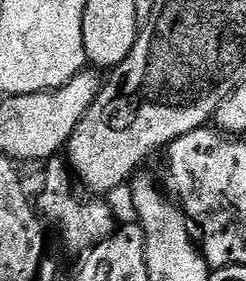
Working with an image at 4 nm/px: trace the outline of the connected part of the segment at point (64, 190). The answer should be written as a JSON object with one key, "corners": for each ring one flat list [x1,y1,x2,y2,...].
{"corners":[[59,154,45,161,44,168,46,173,42,176,42,193,38,200,36,196,36,211,43,221,55,220,58,223,58,236,68,251,85,254,113,236,116,231,113,210,106,205,105,199,91,198,80,191,70,161,65,155]]}

